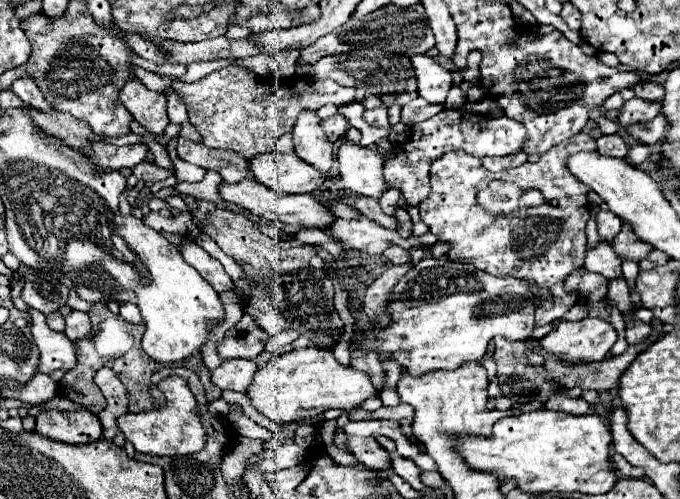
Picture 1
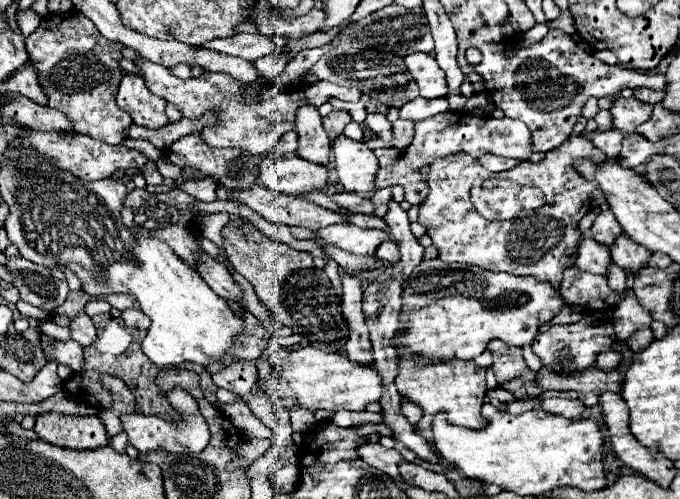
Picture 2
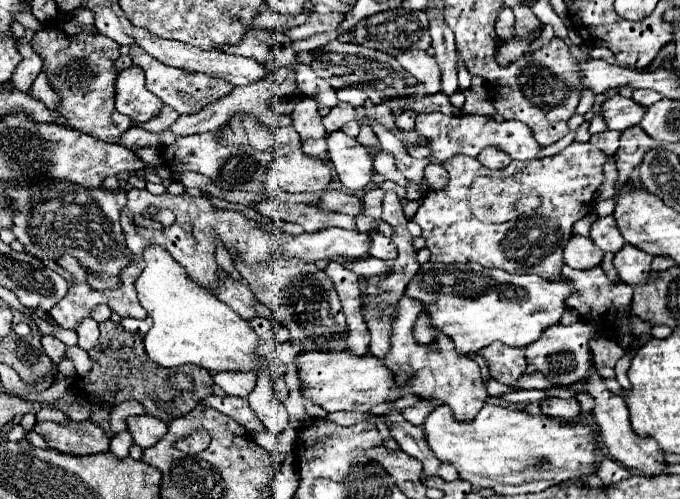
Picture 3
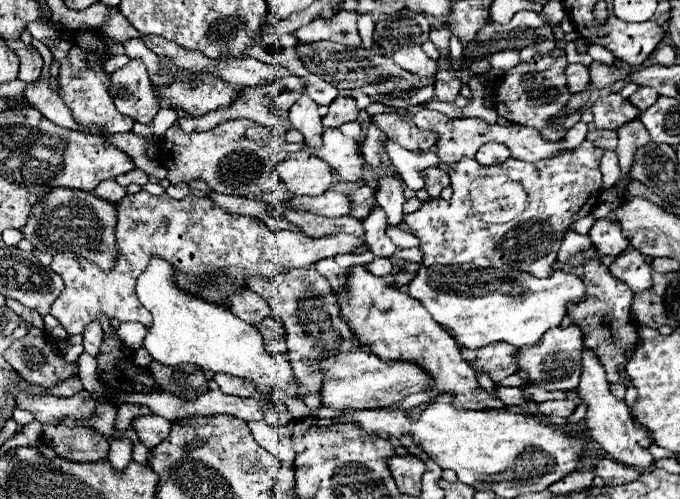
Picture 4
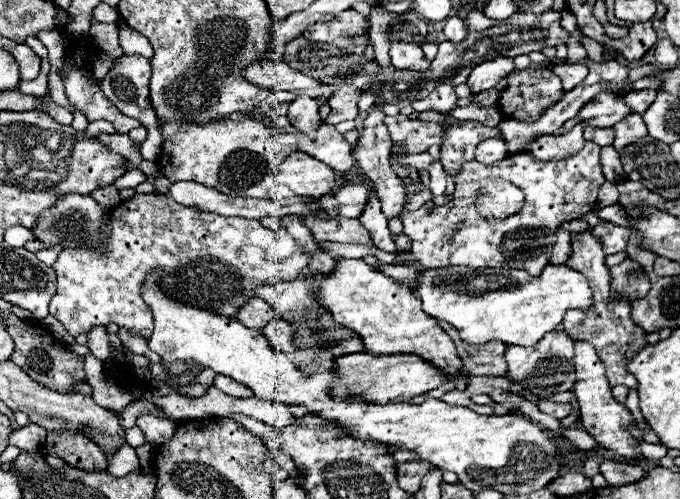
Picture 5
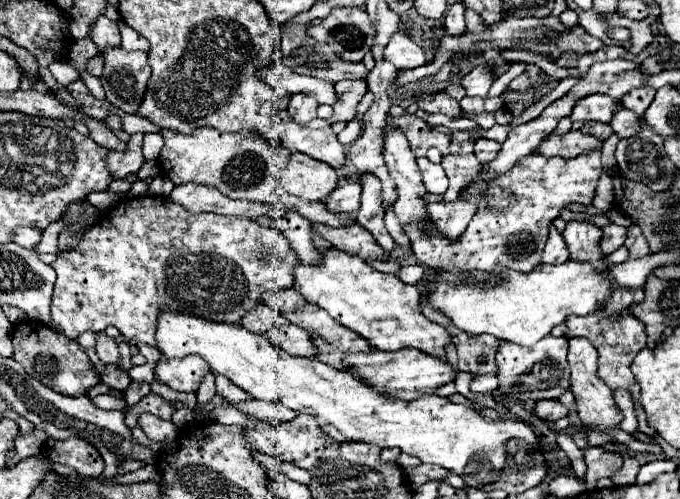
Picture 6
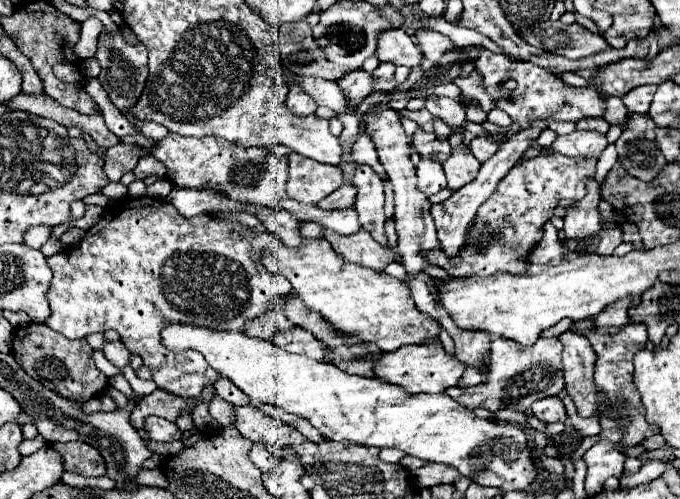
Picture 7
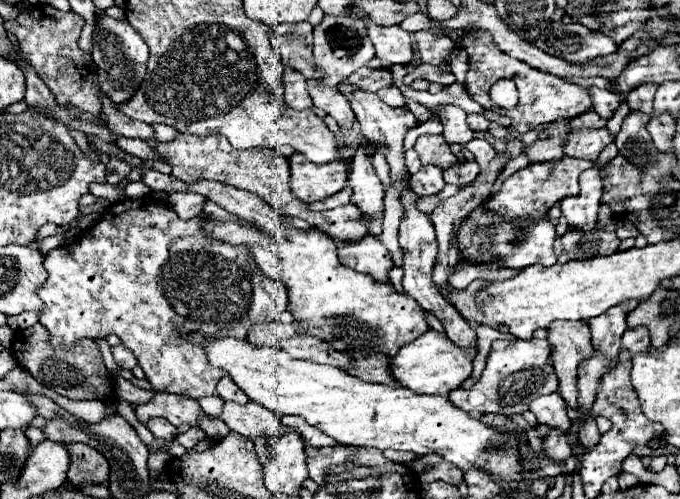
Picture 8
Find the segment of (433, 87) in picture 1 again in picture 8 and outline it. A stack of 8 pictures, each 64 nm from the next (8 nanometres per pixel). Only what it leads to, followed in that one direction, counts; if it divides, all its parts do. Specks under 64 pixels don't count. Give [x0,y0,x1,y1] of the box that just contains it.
[364,20,414,64]

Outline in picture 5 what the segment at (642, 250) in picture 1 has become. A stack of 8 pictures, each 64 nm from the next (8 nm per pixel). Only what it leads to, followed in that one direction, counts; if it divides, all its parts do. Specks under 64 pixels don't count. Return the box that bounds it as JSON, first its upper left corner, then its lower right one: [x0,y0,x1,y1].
[610,256,650,300]

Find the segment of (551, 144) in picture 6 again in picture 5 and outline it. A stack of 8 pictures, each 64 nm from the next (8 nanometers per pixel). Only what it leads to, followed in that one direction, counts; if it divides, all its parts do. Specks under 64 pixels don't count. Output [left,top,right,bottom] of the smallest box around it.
[524,126,584,160]

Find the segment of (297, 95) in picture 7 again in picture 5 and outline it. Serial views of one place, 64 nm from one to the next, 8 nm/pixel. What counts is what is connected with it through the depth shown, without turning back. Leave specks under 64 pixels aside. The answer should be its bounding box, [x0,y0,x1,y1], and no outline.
[288,96,320,136]

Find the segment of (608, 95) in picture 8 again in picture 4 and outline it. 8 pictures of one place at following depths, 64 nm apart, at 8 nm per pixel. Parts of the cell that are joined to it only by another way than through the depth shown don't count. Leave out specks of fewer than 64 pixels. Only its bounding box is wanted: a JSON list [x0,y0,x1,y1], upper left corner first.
[614,120,650,192]

